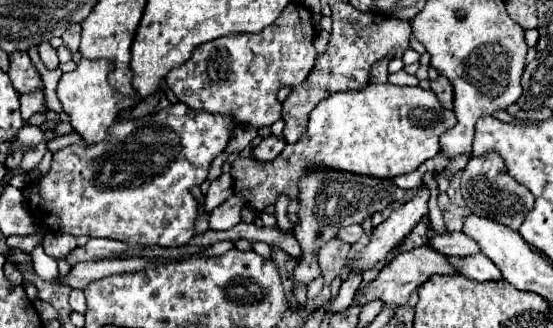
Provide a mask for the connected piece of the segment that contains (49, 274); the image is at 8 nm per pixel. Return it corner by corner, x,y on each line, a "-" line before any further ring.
42,246
34,248
34,252
32,252
32,266
34,266
34,272
42,280
56,282
56,278
58,278
58,262
54,258
46,256
44,250
42,250

